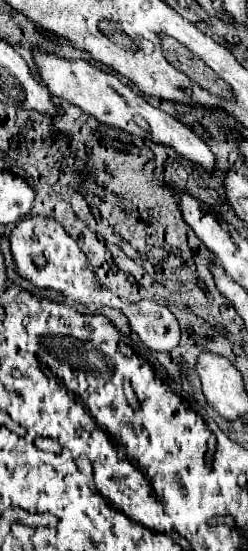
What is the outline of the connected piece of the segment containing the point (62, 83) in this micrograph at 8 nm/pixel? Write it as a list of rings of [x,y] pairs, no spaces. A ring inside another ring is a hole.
[[[39,49],[33,51],[33,57],[39,65],[41,79],[43,79],[43,83],[47,83],[51,95],[81,107],[87,115],[95,117],[99,123],[105,123],[109,127],[117,127],[117,129],[131,133],[131,135],[139,135],[143,139],[159,143],[159,145],[173,147],[175,153],[181,155],[183,159],[187,159],[189,163],[201,167],[207,173],[215,171],[215,163],[217,163],[215,153],[189,127],[185,127],[175,117],[151,107],[143,97],[133,93],[115,75],[101,71],[99,67],[93,67],[85,61],[65,61],[65,59],[59,59],[55,55],[43,53]]]

